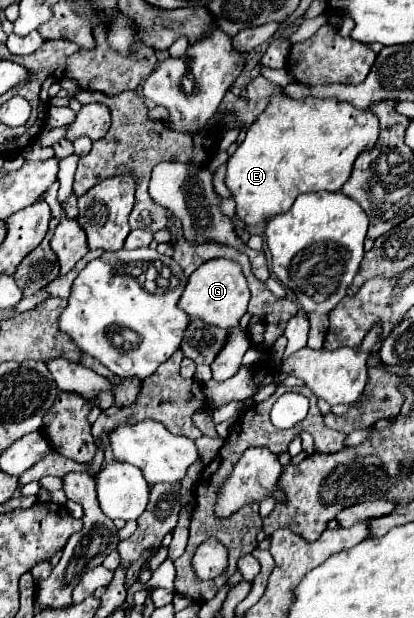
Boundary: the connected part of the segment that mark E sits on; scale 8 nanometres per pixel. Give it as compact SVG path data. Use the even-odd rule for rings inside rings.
M274 96L270 106L262 116L248 128L244 142L228 160L226 186L234 194L236 212L242 222L254 226L258 222L268 222L278 212L288 212L296 196L306 192L336 192L350 178L354 160L364 152L372 150L378 142L378 118L370 110L354 108L338 98L314 98L306 96L302 100L290 100L286 96Z

